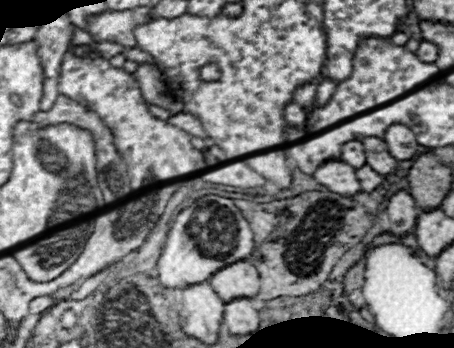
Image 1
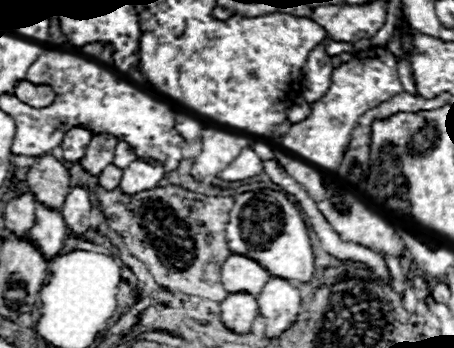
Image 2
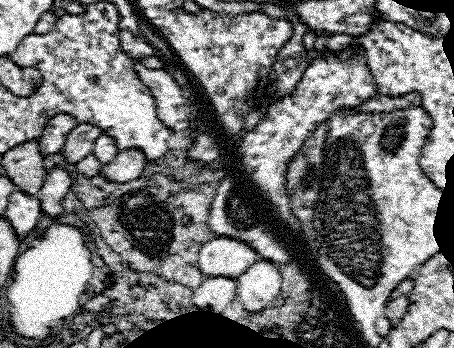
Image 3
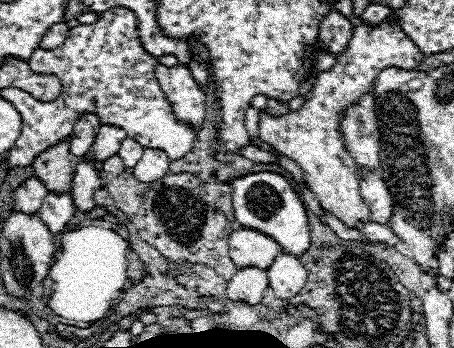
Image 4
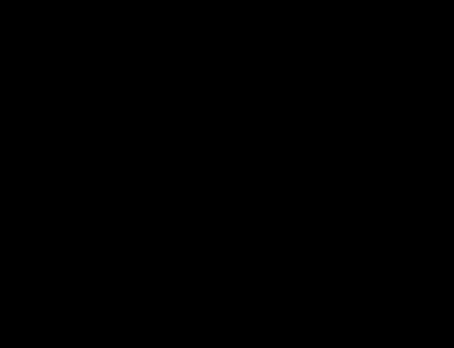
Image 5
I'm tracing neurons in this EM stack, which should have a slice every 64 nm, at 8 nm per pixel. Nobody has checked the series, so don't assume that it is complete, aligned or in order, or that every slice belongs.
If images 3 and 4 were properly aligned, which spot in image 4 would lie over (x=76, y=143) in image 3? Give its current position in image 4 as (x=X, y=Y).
(x=100, y=148)

